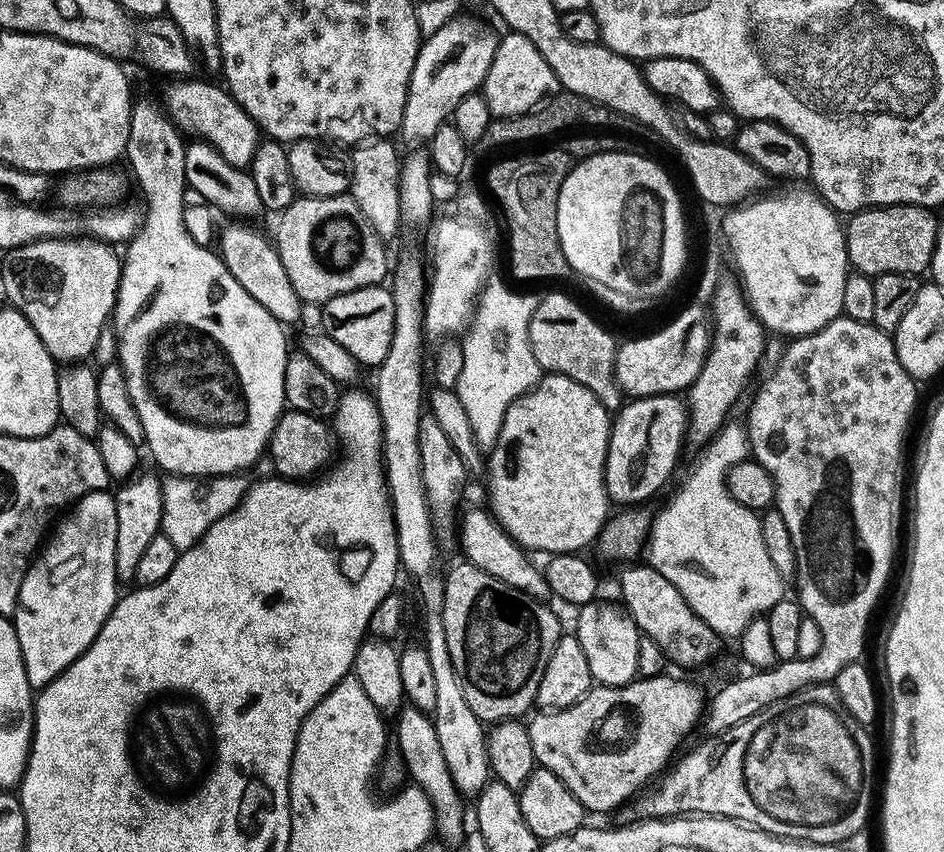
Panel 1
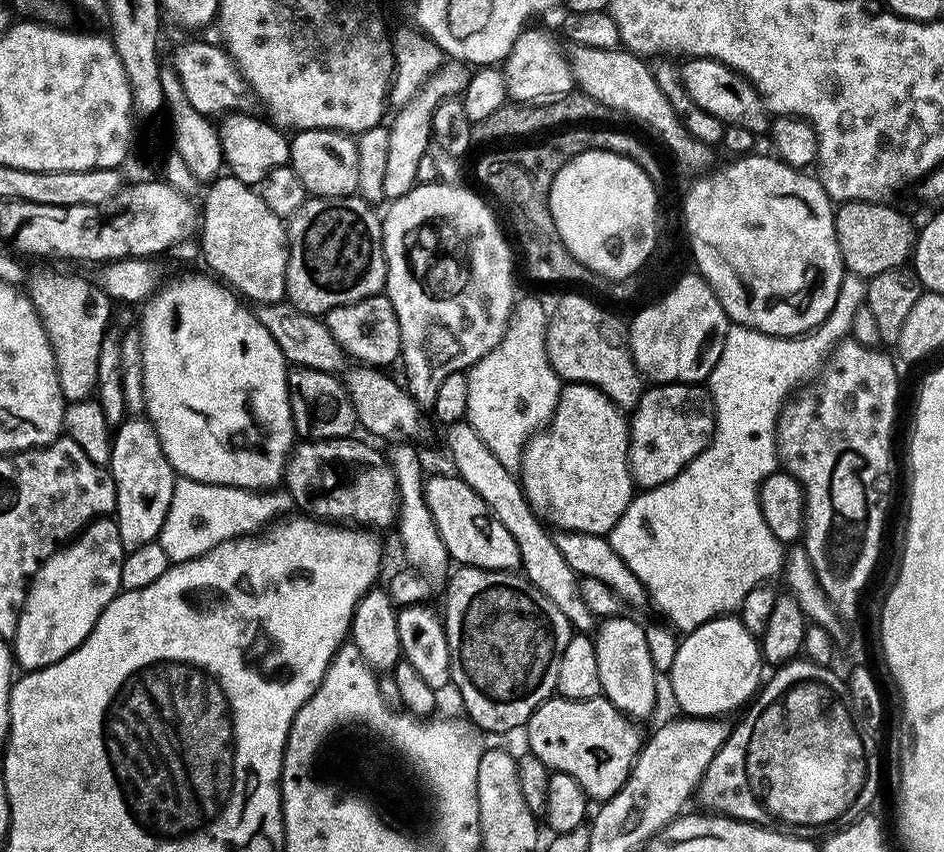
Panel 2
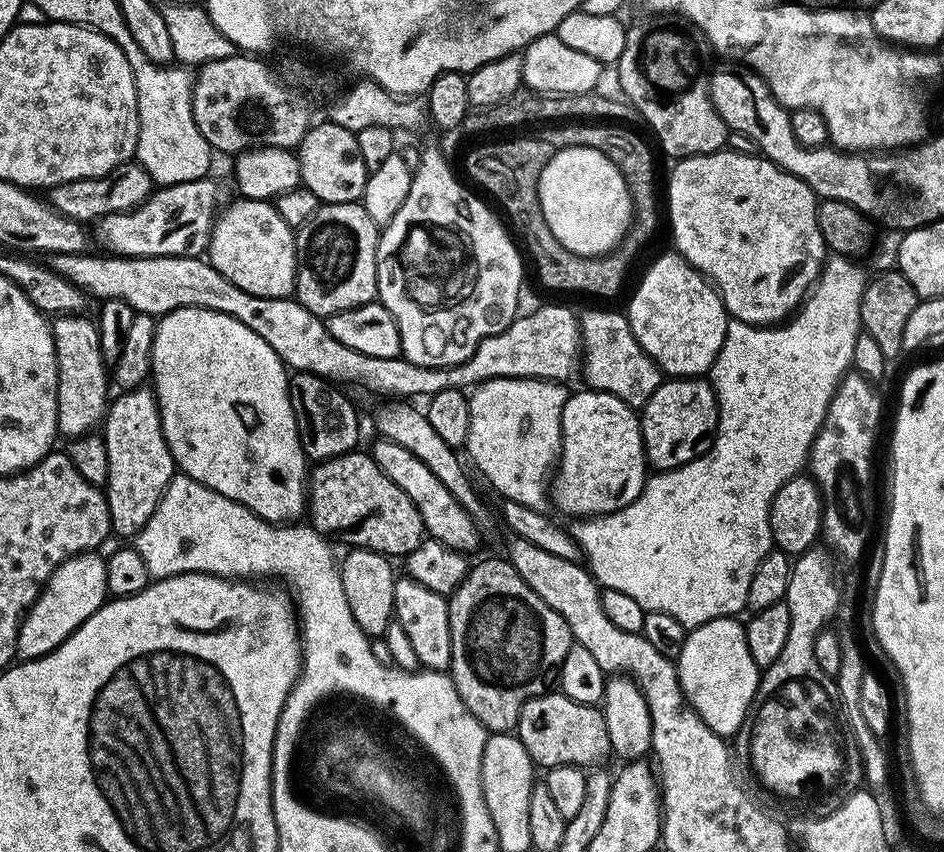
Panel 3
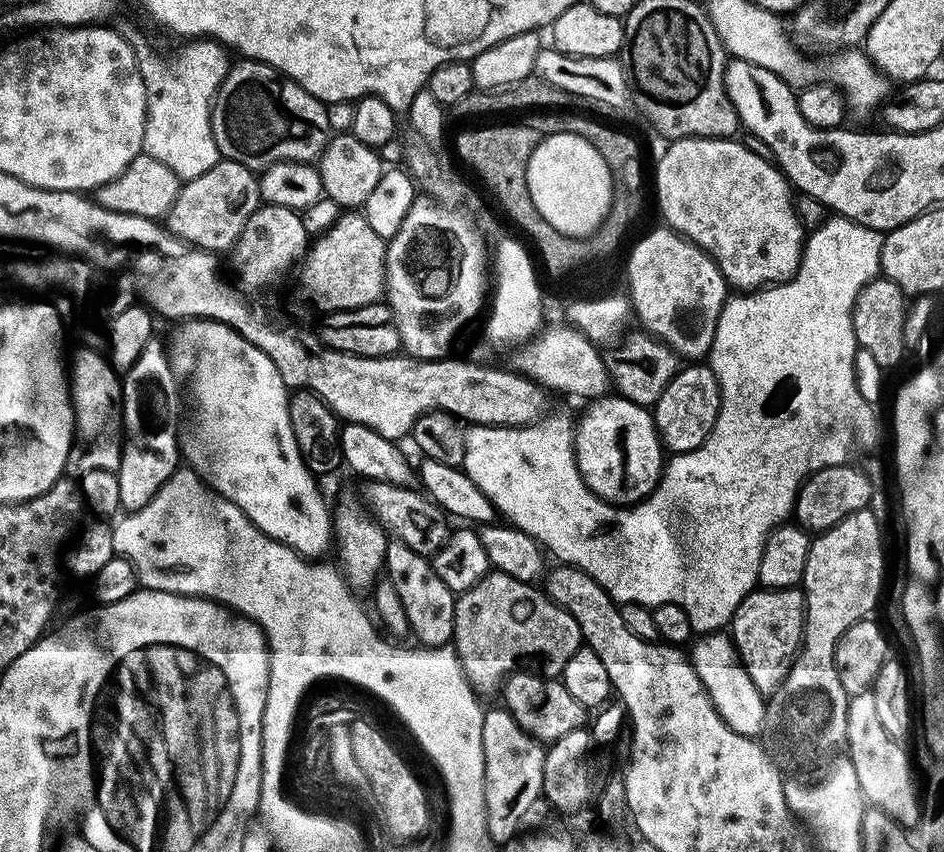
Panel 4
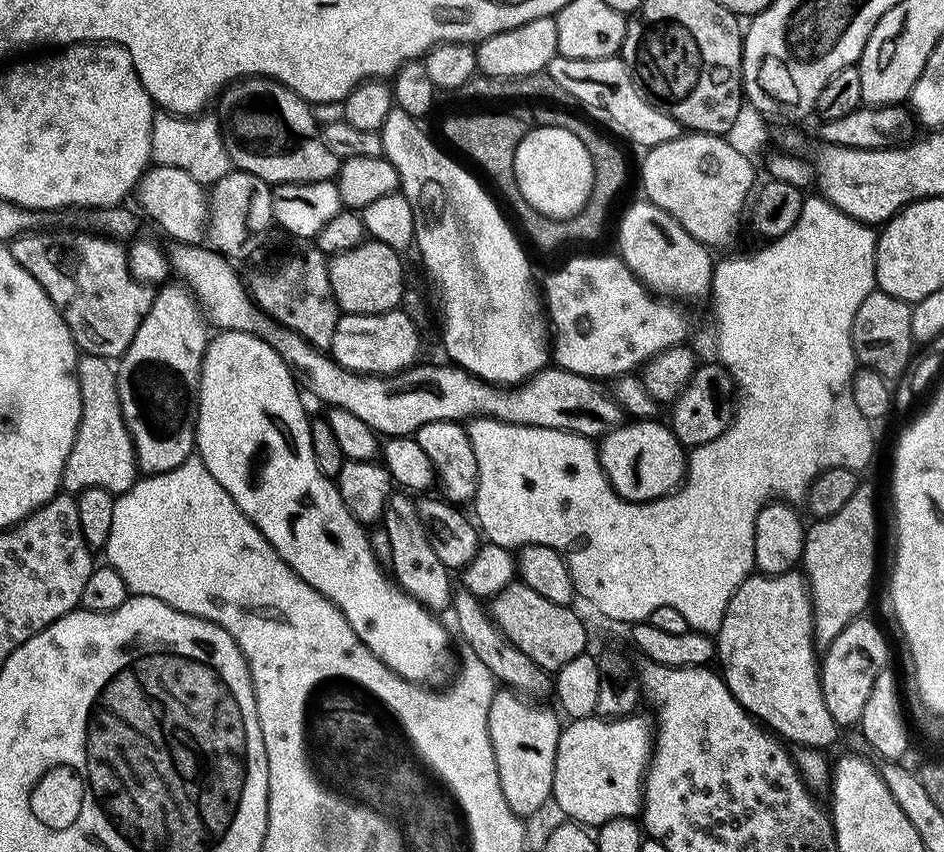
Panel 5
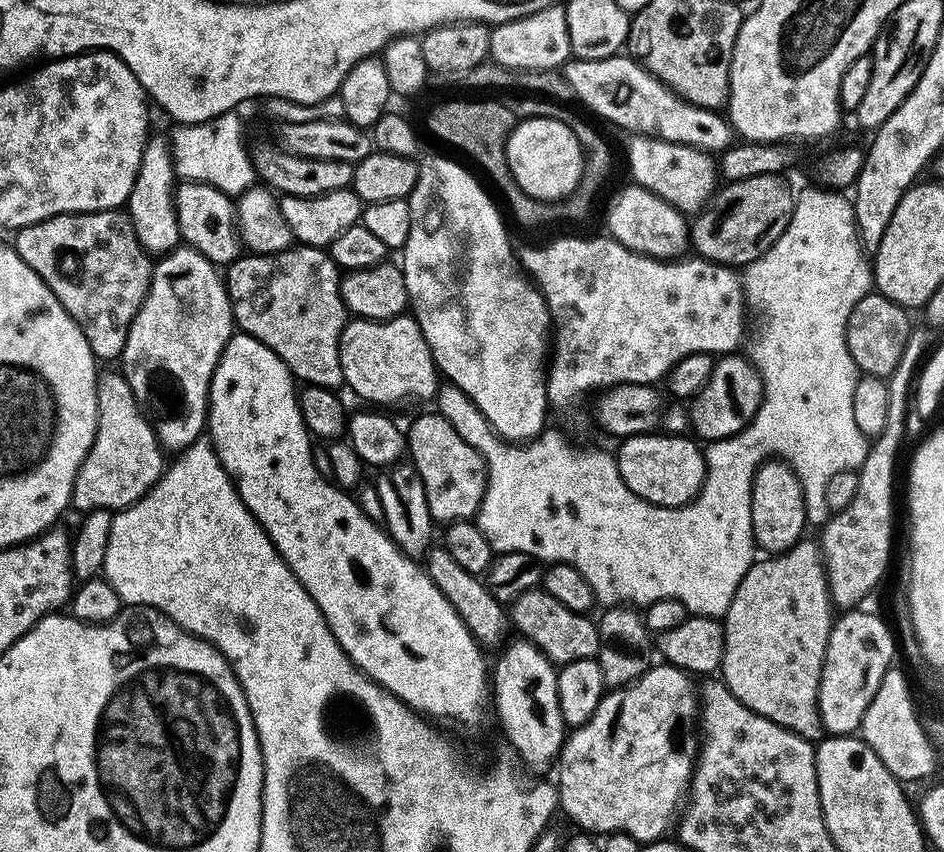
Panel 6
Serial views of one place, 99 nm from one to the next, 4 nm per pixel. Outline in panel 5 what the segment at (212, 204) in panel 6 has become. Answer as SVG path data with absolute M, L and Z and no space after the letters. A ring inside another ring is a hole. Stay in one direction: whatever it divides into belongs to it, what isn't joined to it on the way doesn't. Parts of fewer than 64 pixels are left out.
M165 164L149 167L134 189L134 200L135 196L140 203L139 211L144 211L169 236L169 241L178 244L199 244L205 239L210 196L205 185L190 178L186 170L178 170L178 166Z

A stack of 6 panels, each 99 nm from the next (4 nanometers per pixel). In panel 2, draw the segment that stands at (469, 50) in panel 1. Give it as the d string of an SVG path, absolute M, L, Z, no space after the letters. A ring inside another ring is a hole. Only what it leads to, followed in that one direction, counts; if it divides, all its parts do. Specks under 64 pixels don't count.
M458 62L445 63L438 71L426 81L423 81L420 89L410 98L404 106L395 113L392 124L388 128L390 134L390 150L386 161L386 178L384 179L384 200L391 202L402 198L407 192L416 187L420 172L420 162L427 157L427 148L432 135L432 119L434 110L443 100L451 100L459 97L468 84L469 73Z

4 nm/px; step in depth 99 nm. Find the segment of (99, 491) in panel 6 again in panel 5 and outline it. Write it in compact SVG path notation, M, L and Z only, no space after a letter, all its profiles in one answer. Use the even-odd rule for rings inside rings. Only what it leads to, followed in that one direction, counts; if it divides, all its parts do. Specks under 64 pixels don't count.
M81 355L76 365L76 377L82 394L82 414L70 458L66 458L60 479L63 491L79 494L88 488L101 488L113 494L130 491L138 479L136 451L124 421L124 411L118 398L116 368L105 357Z

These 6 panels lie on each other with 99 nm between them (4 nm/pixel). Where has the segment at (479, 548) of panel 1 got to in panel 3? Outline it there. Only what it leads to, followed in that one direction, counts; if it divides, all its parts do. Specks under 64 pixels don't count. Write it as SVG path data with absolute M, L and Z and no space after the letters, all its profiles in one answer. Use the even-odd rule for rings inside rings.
M392 446L387 451L388 456L378 455L378 466L386 474L386 478L394 481L406 494L406 498L410 498L410 502L418 506L418 514L422 514L425 533L431 539L440 540L443 544L465 554L471 553L471 548L478 547L482 539L480 529L476 527L468 511L460 507L458 498L454 498L454 494L450 494L450 490L446 490L446 486L442 486L438 478L434 478L434 474L426 467L426 462L422 462L418 454L410 454L410 450L405 448Z

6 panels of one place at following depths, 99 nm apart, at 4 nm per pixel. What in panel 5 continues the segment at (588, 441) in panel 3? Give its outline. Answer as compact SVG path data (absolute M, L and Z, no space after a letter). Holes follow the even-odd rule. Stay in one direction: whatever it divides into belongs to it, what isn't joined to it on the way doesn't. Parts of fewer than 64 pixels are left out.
M633 419L612 428L599 441L600 465L608 485L624 500L644 504L676 491L686 479L686 449L667 423Z

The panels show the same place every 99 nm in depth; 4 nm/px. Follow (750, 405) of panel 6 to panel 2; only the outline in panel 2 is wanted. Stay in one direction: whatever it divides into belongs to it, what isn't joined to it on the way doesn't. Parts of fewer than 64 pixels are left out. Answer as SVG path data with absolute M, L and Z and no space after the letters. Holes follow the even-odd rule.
M656 384L655 386L645 387L638 406L633 408L630 413L628 426L628 469L632 475L633 485L640 490L651 490L670 482L691 460L698 458L698 454L702 454L702 450L706 450L710 446L714 433L716 433L716 408L712 404L712 393L708 391L707 387L700 384Z

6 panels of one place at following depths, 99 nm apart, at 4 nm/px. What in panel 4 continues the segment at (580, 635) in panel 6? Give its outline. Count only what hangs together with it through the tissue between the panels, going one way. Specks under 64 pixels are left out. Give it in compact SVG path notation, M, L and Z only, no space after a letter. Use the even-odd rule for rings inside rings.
M489 570L474 587L457 595L456 613L454 614L454 634L452 635L452 639L454 641L455 650L457 654L460 655L460 661L464 667L466 678L471 682L472 687L476 689L477 693L480 694L492 692L495 688L497 691L497 689L501 687L505 677L517 670L527 670L549 678L559 677L561 670L566 666L566 662L570 662L572 655L582 646L578 622L574 622L574 618L570 618L570 614L566 614L566 610L562 610L558 607L558 605L541 591L536 584L518 582L518 578L510 578L510 574L502 574L495 570Z

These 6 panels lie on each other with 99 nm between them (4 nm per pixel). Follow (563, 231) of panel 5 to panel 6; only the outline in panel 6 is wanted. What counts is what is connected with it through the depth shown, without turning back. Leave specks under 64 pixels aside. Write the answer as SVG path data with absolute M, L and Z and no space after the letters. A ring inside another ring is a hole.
M444 100L428 112L428 128L440 140L445 140L452 148L465 152L490 179L496 183L498 191L504 195L512 216L524 228L548 228L551 224L560 224L563 220L584 220L592 208L592 199L600 192L608 171L612 168L612 152L608 144L587 124L578 117L567 117L566 123L572 127L572 133L578 137L581 145L586 146L586 163L584 175L580 178L580 187L572 193L567 202L548 202L545 208L528 208L528 200L522 186L512 176L508 165L506 146L508 135L518 123L515 116L504 104L496 100Z

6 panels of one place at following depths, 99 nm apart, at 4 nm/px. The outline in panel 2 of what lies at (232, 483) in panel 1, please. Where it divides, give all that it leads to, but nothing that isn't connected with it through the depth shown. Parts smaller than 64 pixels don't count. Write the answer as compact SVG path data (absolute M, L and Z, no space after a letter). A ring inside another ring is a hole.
M177 479L166 520L160 527L158 541L169 561L193 560L209 552L216 544L233 538L244 538L263 529L266 522L273 519L272 512L287 513L293 507L291 496L275 496L276 494L272 490L235 488Z

